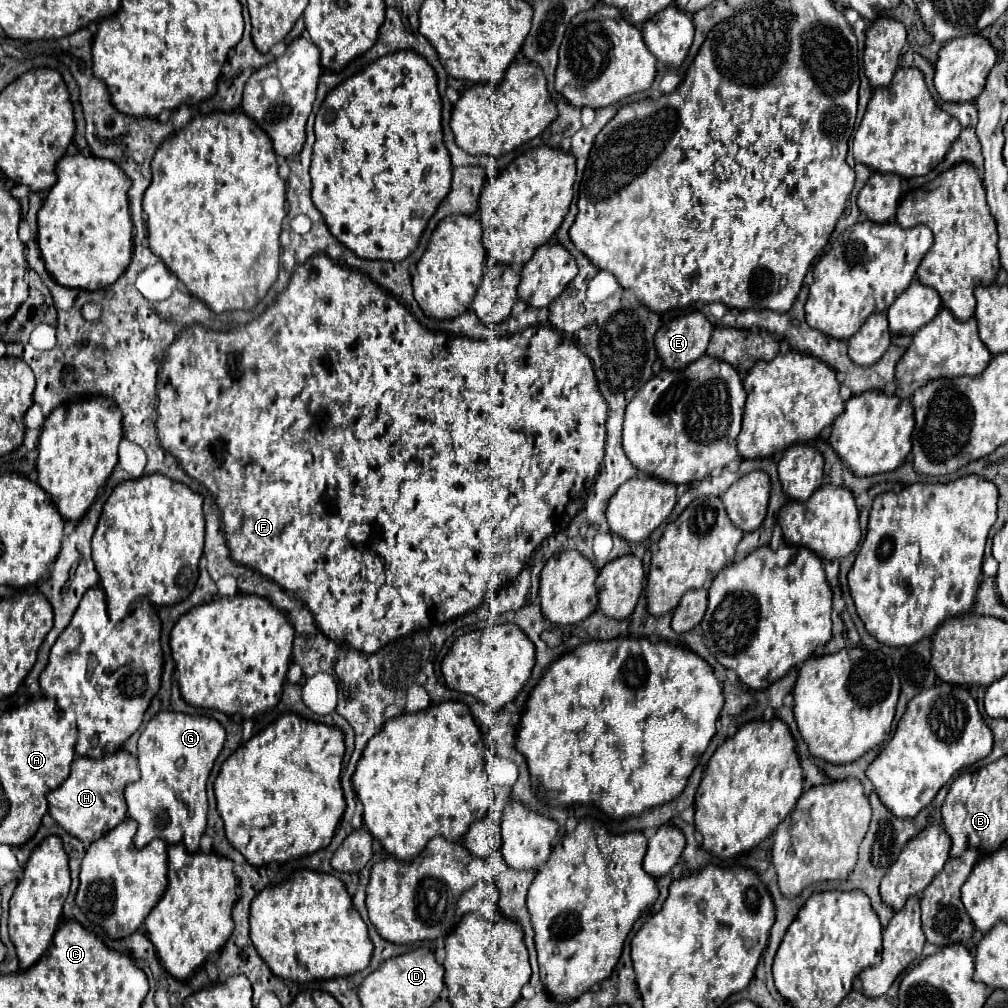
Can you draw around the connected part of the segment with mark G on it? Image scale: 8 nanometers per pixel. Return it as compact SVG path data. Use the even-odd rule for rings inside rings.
M158 712L142 730L138 738L138 764L140 764L140 780L126 786L126 804L132 820L138 822L138 832L134 836L134 844L144 848L150 840L162 838L168 844L184 844L190 854L198 852L200 838L206 830L206 780L210 770L224 746L226 732L218 724L218 720L208 716L188 716L182 712Z

